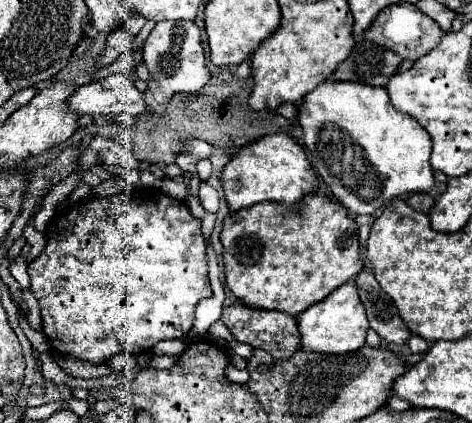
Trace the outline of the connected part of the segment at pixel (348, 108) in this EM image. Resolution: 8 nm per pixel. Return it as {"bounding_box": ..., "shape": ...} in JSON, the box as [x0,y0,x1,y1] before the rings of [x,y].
{"bounding_box":[296,80,434,214],"shape":[[[326,80],[296,104],[298,124],[304,132],[306,154],[316,174],[330,186],[332,194],[354,214],[376,214],[390,198],[402,194],[428,192],[434,186],[430,168],[432,140],[428,132],[404,112],[394,110],[388,102],[388,90],[360,82]]]}

